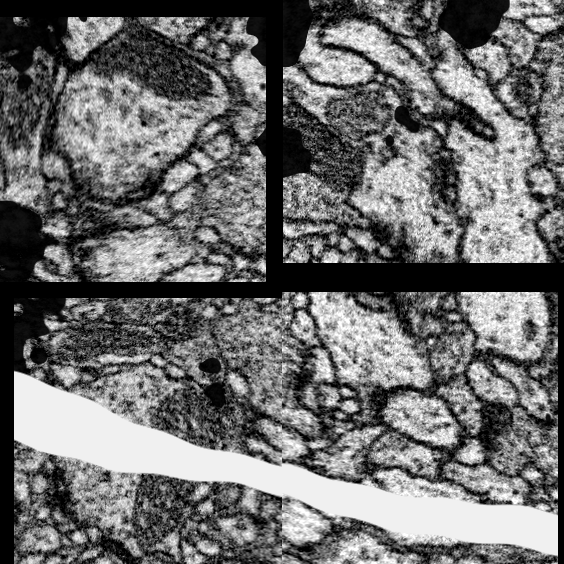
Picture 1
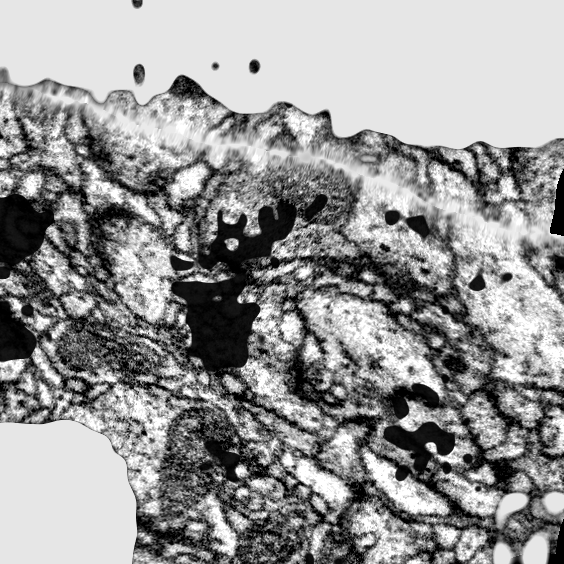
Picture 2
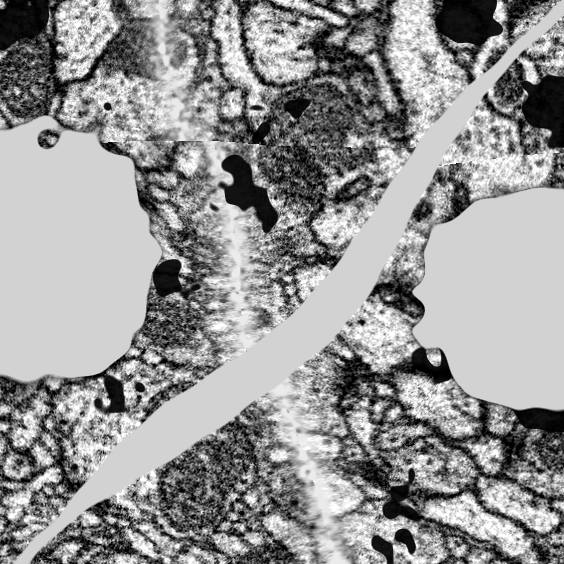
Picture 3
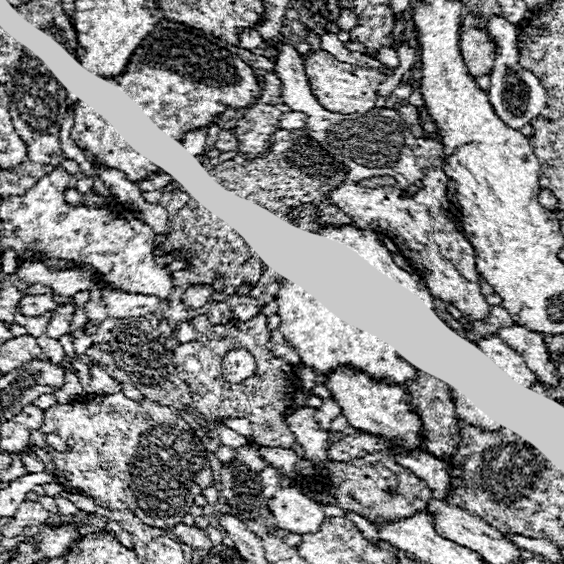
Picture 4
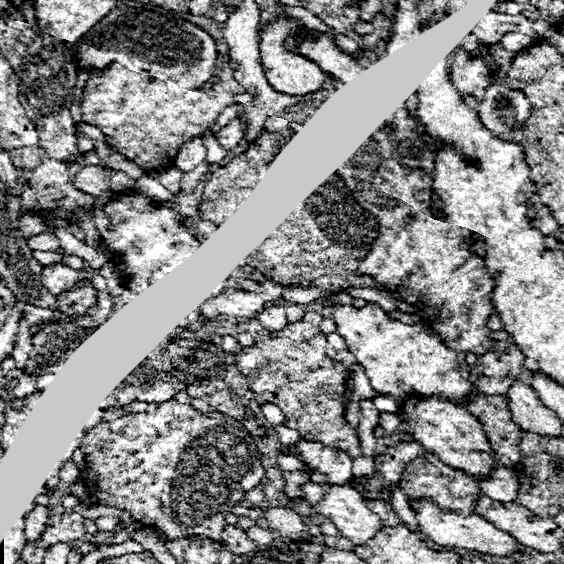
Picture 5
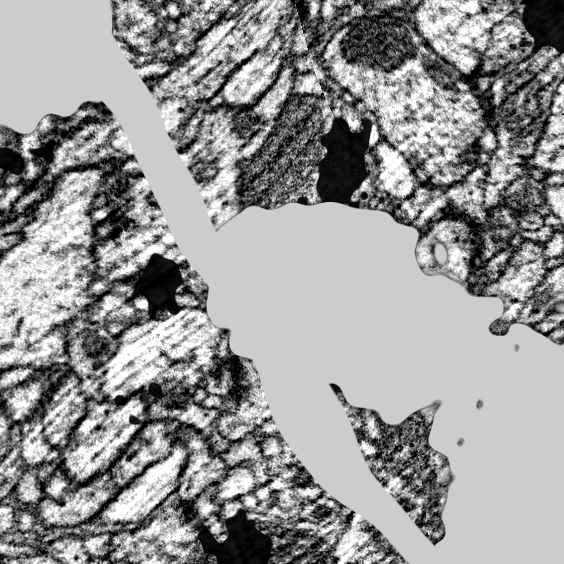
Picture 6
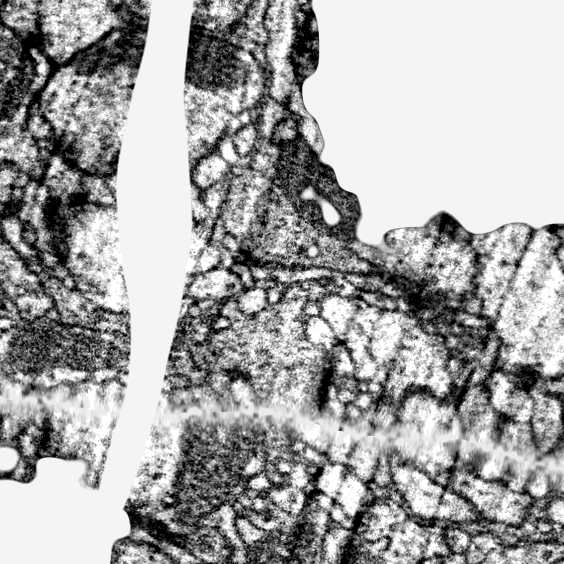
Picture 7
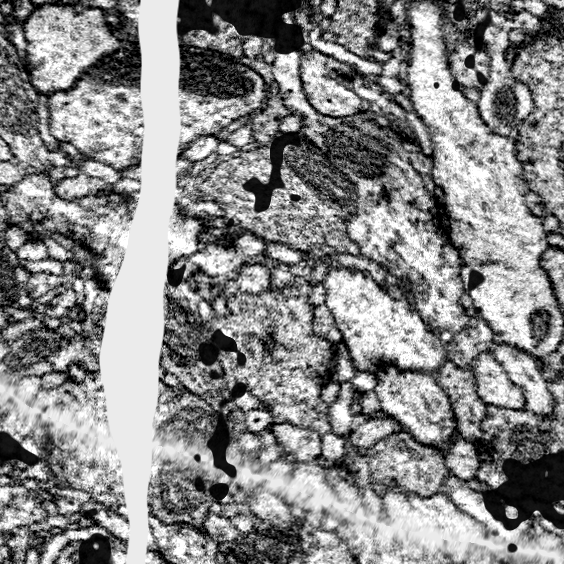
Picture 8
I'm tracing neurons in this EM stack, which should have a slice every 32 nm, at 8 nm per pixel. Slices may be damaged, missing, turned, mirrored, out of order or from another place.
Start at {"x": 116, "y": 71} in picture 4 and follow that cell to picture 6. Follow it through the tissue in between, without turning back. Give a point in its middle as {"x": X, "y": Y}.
{"x": 452, "y": 26}

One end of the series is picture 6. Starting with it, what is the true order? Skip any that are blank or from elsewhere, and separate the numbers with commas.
6, 2, 7, 1, 5, 8, 3, 4

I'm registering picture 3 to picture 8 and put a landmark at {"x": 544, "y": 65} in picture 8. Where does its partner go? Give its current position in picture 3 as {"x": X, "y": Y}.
{"x": 548, "y": 41}

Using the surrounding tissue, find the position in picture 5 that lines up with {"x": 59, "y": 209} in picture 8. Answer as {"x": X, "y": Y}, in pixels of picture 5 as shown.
{"x": 75, "y": 198}

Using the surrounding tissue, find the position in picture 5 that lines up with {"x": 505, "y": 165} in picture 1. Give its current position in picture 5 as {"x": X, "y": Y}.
{"x": 499, "y": 200}

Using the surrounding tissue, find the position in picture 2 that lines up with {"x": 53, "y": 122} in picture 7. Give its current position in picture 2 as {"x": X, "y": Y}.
{"x": 92, "y": 131}

